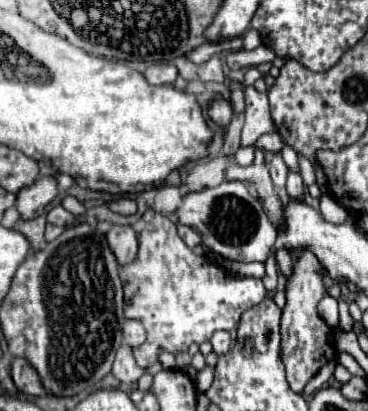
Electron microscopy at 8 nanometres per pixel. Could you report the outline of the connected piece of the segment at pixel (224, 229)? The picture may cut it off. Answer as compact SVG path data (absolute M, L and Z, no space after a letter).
M225 181L219 187L185 195L177 217L179 223L195 229L213 253L233 261L265 261L277 239L277 231L273 231L261 199L241 181Z

